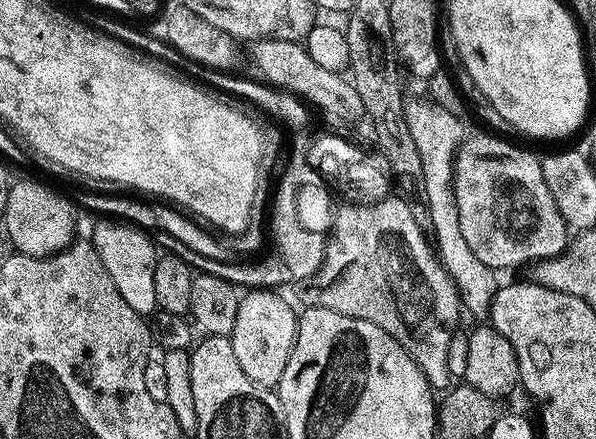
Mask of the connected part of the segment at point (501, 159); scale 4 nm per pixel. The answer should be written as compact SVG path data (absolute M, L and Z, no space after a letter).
M475 135L464 138L459 144L455 159L453 162L453 188L455 191L455 201L457 203L457 217L461 221L461 237L465 237L469 249L473 249L476 263L482 263L484 268L491 267L517 267L521 263L532 264L540 259L548 259L567 247L569 242L569 228L567 222L561 217L561 213L557 209L557 201L553 201L553 193L549 193L549 185L545 185L545 177L543 176L543 164L538 158L534 159L527 151L522 151L519 147L514 147L511 143L506 143L503 139L498 139L495 135Z

